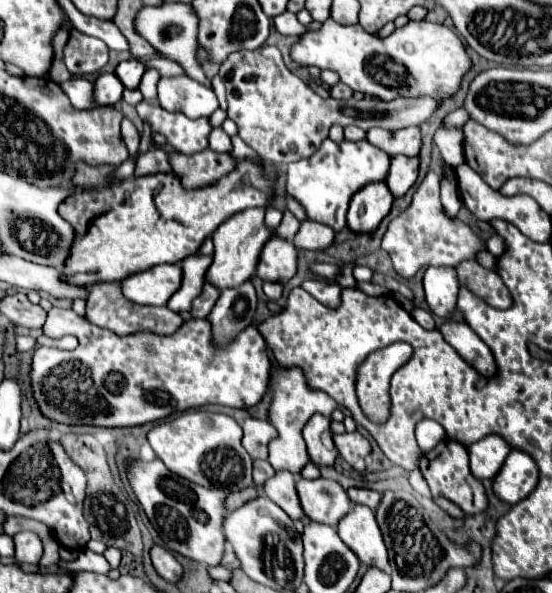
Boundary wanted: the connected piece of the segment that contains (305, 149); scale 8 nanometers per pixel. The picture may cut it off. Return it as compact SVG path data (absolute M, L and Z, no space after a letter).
M262 46L256 50L242 50L230 54L220 66L220 78L226 86L228 118L236 122L238 136L254 148L254 152L276 168L286 168L306 156L312 156L316 148L328 138L328 130L334 124L358 126L370 130L374 126L386 130L398 130L406 126L420 126L428 120L438 104L430 98L418 100L392 100L384 102L378 98L362 100L334 100L320 98L308 88L304 80L294 76L282 62L282 54L276 46Z

